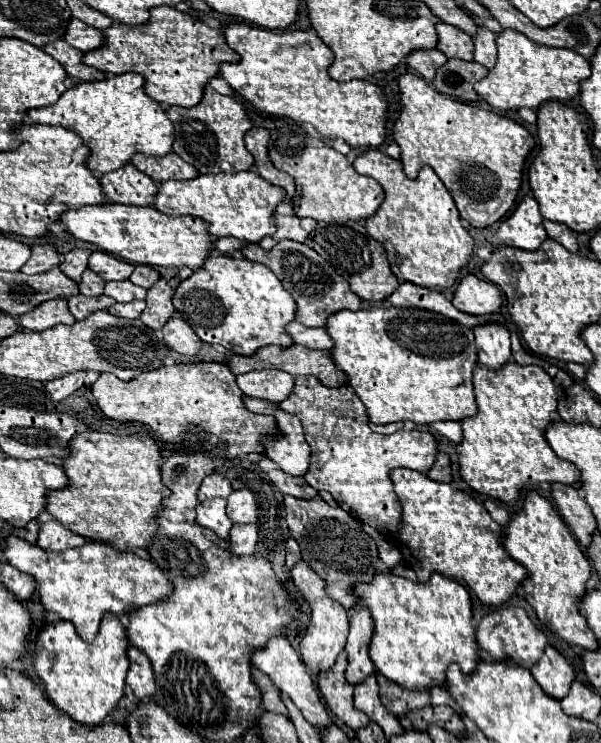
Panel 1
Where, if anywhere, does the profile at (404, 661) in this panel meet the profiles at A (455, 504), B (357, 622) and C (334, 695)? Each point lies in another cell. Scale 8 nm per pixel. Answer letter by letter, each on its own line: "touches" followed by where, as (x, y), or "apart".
A: touches (447, 578)
B: touches (372, 634)
C: apart

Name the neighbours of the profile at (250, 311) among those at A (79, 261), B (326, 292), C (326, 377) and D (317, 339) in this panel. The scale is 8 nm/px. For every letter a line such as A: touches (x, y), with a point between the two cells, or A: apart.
A: apart
B: touches (279, 280)
C: touches (264, 346)
D: touches (289, 333)

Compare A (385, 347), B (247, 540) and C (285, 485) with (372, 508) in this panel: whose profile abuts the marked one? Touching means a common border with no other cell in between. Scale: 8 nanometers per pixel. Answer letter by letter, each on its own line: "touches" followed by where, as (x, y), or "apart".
A: touches (361, 401)
B: apart
C: touches (310, 484)

